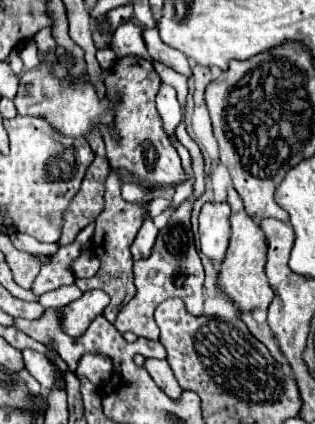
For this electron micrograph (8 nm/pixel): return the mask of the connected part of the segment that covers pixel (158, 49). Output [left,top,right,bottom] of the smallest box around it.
[142,27,192,77]

